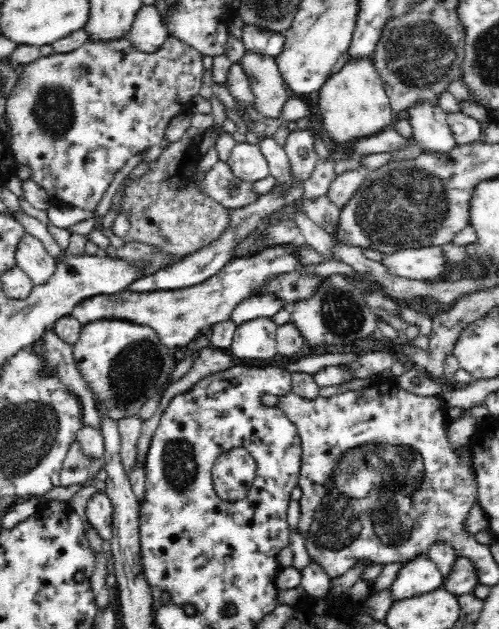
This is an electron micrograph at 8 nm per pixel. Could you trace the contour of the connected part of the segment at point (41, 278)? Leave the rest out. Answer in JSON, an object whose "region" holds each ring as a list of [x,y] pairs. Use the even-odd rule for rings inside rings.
{"region":[[[29,234],[22,241],[17,249],[17,267],[23,270],[27,277],[34,283],[35,286],[45,284],[50,277],[57,271],[58,261],[48,254],[44,245]]]}

